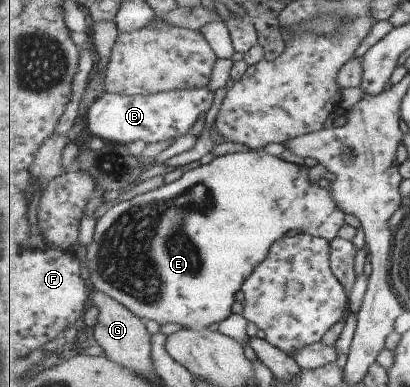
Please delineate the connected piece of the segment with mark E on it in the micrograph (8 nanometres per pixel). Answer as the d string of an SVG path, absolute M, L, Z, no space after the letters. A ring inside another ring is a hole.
M248 149L246 152L237 152L219 156L208 164L201 164L196 168L186 171L178 180L164 184L156 190L137 194L135 197L117 202L97 219L92 237L92 242L87 247L87 265L90 272L90 281L93 287L100 292L110 295L114 300L122 303L137 317L153 319L159 325L167 323L179 323L185 328L206 328L225 321L233 313L235 295L242 291L243 284L255 271L262 261L270 255L270 249L276 242L292 229L301 229L301 233L311 234L333 241L345 225L345 213L341 211L339 204L333 199L329 187L322 181L313 183L309 179L309 171L306 166L298 165L278 159L265 151Z

